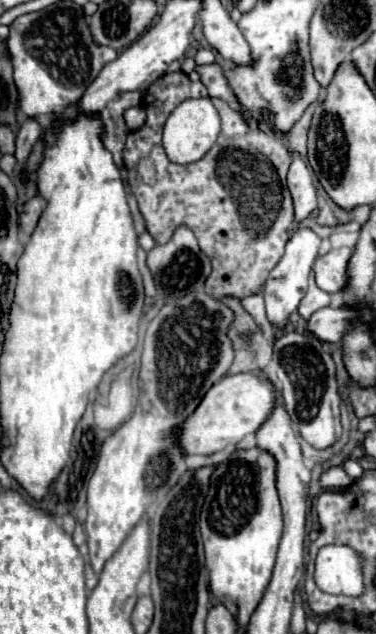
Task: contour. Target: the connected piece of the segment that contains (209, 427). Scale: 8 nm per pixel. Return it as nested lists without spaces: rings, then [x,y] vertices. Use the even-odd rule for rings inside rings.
[[[261,372],[235,374],[225,376],[209,392],[201,398],[197,412],[181,424],[181,448],[185,448],[185,456],[191,454],[215,454],[225,450],[229,444],[241,442],[247,434],[255,434],[255,430],[267,420],[275,406],[277,386]]]

